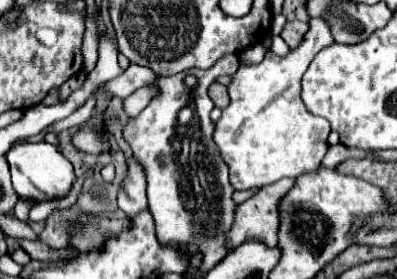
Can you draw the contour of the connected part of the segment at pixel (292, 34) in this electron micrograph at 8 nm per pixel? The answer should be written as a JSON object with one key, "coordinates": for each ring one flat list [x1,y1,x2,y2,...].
{"coordinates":[[291,21,291,23,287,23,285,29,281,31,281,37,285,39,285,43,287,43,291,49,295,49,295,47,303,41,303,37,305,37,307,31,309,31,309,23]]}

